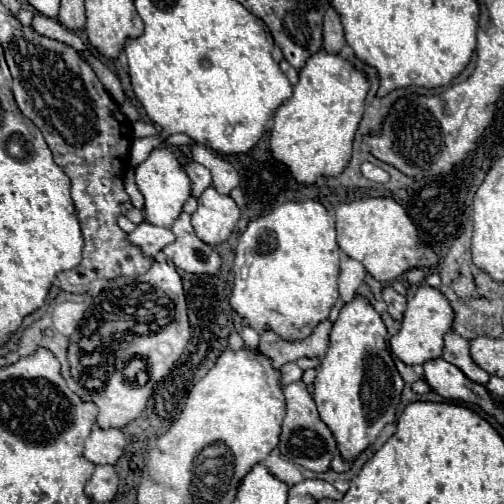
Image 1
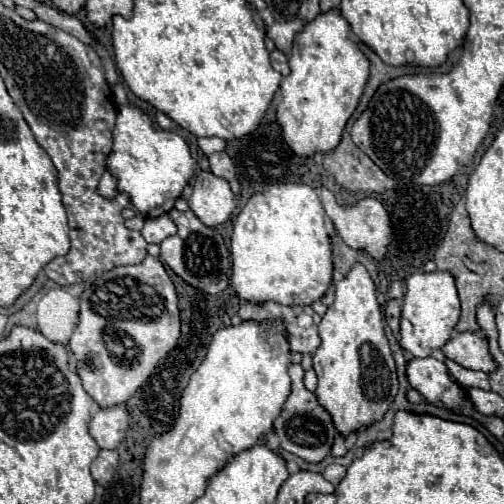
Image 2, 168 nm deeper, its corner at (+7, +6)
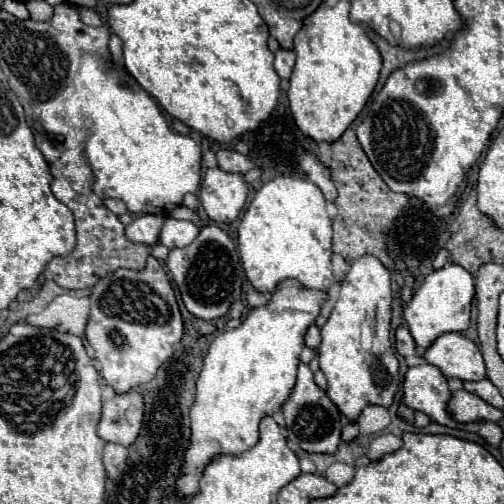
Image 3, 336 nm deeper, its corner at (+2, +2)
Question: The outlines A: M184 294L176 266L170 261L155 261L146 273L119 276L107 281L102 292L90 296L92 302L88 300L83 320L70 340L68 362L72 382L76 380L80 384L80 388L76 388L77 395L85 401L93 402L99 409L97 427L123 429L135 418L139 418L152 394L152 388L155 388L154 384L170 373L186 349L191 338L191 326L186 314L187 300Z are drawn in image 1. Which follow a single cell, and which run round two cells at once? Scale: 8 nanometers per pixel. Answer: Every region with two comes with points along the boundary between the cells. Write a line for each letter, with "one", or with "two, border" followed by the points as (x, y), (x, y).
A: one

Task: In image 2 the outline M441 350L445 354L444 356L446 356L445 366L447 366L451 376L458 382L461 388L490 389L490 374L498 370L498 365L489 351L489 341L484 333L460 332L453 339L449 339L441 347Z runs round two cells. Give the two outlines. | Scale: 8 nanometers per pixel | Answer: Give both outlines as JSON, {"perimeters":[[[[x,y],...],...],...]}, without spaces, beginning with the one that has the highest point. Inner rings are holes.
{"perimeters":[[[[460,332],[441,347],[444,356],[463,368],[477,370],[490,375],[498,370],[497,362],[489,351],[489,341],[484,333]]],[[[447,357],[445,358],[444,364],[447,366],[453,379],[458,382],[461,388],[490,389],[490,375],[487,375],[487,373],[463,368],[463,366]]]]}

